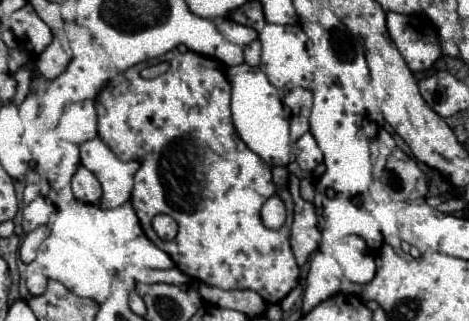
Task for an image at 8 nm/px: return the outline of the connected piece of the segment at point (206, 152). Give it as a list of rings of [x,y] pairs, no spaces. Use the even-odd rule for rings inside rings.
[[[170,50],[166,54],[166,60],[170,64],[170,68],[162,74],[162,76],[156,76],[152,80],[146,80],[140,76],[140,68],[134,66],[130,70],[124,72],[124,82],[114,86],[110,92],[102,92],[98,98],[96,98],[96,110],[98,110],[98,136],[100,140],[124,162],[128,160],[140,160],[142,162],[142,168],[134,174],[134,192],[132,192],[132,198],[134,198],[134,210],[142,222],[142,228],[144,228],[144,234],[156,244],[160,246],[162,250],[166,250],[170,254],[170,258],[174,260],[176,268],[180,268],[184,274],[188,274],[190,278],[196,278],[200,282],[206,282],[210,286],[218,286],[218,288],[224,288],[224,290],[232,290],[232,288],[248,288],[248,290],[254,290],[258,292],[266,302],[280,302],[298,282],[298,276],[300,276],[300,270],[298,270],[298,264],[294,260],[294,254],[292,254],[292,248],[290,248],[290,228],[280,228],[280,230],[270,230],[262,224],[260,220],[260,208],[262,204],[276,194],[276,186],[272,182],[272,176],[270,176],[270,166],[258,156],[254,154],[244,142],[242,138],[238,136],[234,124],[232,124],[232,114],[230,114],[230,82],[226,78],[226,72],[224,72],[224,64],[216,58],[210,58],[210,56],[202,56],[202,54],[194,54],[194,52],[178,52],[178,50]],[[156,214],[168,214],[172,216],[176,222],[178,222],[178,234],[174,240],[170,242],[162,242],[158,240],[156,232],[150,228],[152,224],[152,218]]]

